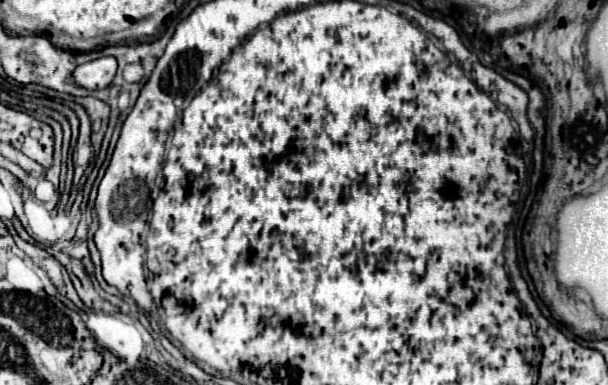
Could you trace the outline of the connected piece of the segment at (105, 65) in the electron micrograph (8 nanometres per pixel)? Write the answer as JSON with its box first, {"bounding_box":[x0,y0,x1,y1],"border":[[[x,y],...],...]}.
{"bounding_box":[72,56,116,90],"border":[[[104,56],[76,66],[72,78],[76,86],[82,86],[86,90],[100,90],[112,82],[114,74],[116,74],[116,60]]]}

